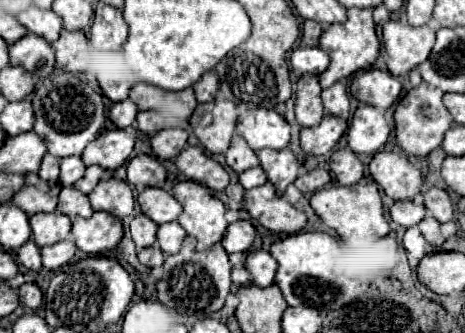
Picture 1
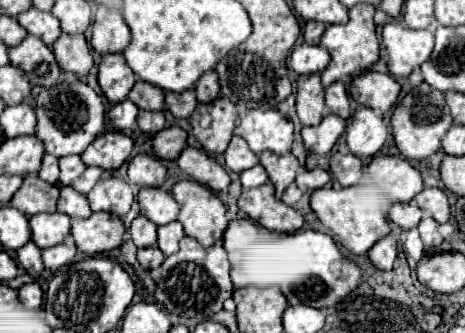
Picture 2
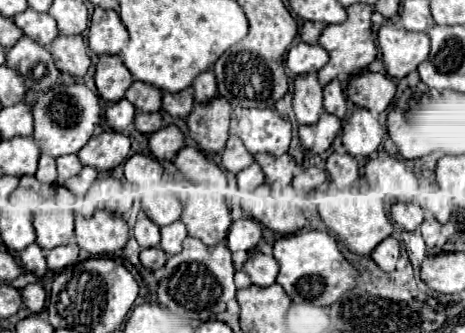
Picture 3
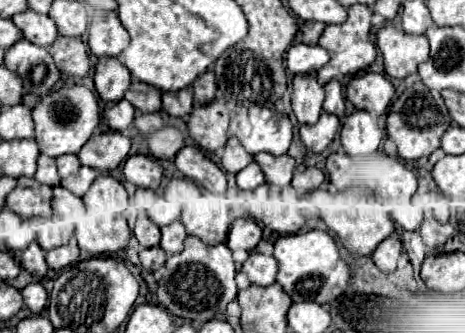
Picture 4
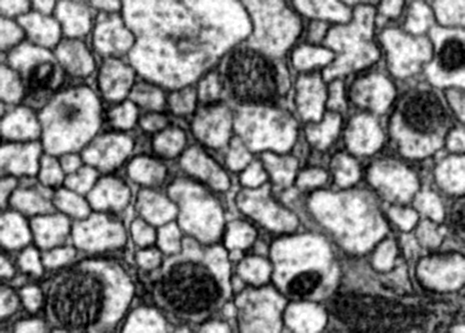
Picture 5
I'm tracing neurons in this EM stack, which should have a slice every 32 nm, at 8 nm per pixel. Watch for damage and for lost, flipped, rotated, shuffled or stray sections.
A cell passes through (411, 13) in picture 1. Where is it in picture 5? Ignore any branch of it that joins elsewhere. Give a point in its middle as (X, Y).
(420, 18)

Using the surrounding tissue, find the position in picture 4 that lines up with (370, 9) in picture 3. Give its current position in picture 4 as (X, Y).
(369, 9)

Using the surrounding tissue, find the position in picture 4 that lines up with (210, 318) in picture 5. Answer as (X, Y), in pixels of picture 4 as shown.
(214, 318)

